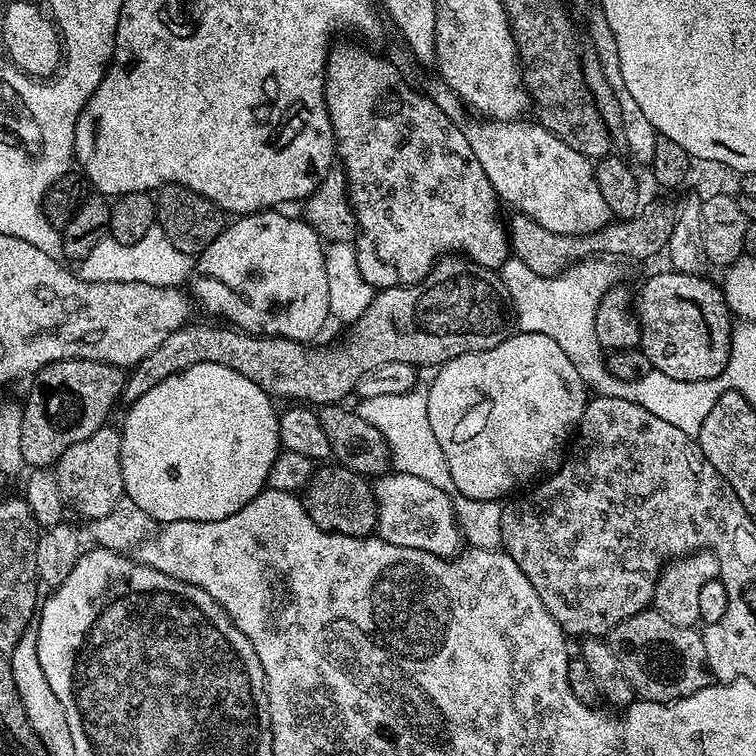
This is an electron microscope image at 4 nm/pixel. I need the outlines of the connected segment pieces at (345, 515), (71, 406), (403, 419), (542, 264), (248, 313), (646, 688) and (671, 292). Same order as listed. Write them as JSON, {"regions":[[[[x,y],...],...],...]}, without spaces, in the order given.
{"regions":[[[[331,466],[313,475],[302,493],[306,514],[322,530],[337,532],[343,536],[371,536],[376,532],[378,509],[373,485],[354,470]]],[[[56,360],[35,373],[28,401],[23,401],[22,404],[22,458],[25,465],[29,469],[55,465],[60,455],[74,446],[74,442],[82,442],[90,438],[94,430],[105,427],[109,423],[108,415],[111,414],[112,407],[120,400],[125,379],[125,369],[93,360]]],[[[413,390],[406,394],[382,394],[378,398],[366,398],[360,400],[354,410],[359,416],[366,418],[370,426],[378,429],[382,438],[386,438],[395,471],[414,474],[414,478],[422,478],[430,482],[430,486],[438,486],[438,490],[443,492],[456,492],[454,478],[450,478],[450,466],[446,466],[446,454],[442,454],[442,446],[438,446],[434,430],[430,430],[428,398],[423,391]]],[[[645,203],[640,211],[635,212],[629,220],[609,222],[605,228],[597,232],[591,232],[589,236],[563,236],[546,230],[546,226],[538,226],[538,222],[534,222],[529,216],[522,215],[521,212],[513,211],[511,215],[512,217],[507,217],[506,220],[511,255],[517,260],[526,262],[526,266],[530,266],[530,270],[534,270],[534,274],[539,276],[556,276],[559,272],[566,271],[571,264],[576,264],[585,259],[589,253],[599,254],[604,258],[621,258],[620,256],[625,256],[628,260],[648,260],[651,256],[658,255],[659,252],[661,255],[668,247],[668,239],[670,238],[670,230],[674,219],[674,212],[671,207],[668,209],[664,204]]],[[[265,210],[233,219],[236,221],[224,227],[222,234],[218,234],[218,238],[214,238],[214,242],[210,242],[210,246],[206,246],[206,250],[195,257],[190,292],[199,307],[201,304],[206,311],[221,316],[216,318],[239,331],[251,332],[254,336],[281,336],[287,340],[312,342],[323,330],[324,323],[330,320],[325,245],[319,233],[305,219],[295,220],[282,213],[280,210]]],[[[645,610],[618,622],[618,626],[610,633],[610,643],[614,650],[614,658],[618,658],[618,666],[622,666],[622,674],[626,674],[626,682],[630,682],[637,697],[671,702],[708,687],[710,673],[706,646],[703,635],[696,631],[695,627],[674,626],[674,622],[666,622],[666,618],[662,618],[662,614],[658,614],[655,610]]],[[[656,272],[640,288],[634,311],[640,322],[638,345],[655,371],[678,382],[698,382],[720,376],[732,345],[734,317],[728,311],[724,289],[707,275]]]]}

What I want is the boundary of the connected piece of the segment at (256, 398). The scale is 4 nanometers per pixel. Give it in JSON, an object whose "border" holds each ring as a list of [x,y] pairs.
{"border":[[[203,364],[202,366],[190,366],[181,372],[170,374],[166,382],[158,382],[154,390],[146,390],[138,402],[134,402],[127,409],[128,417],[120,428],[120,437],[122,438],[122,482],[124,483],[124,494],[130,497],[133,502],[150,518],[155,520],[157,525],[173,524],[174,522],[218,522],[238,510],[242,506],[250,503],[260,492],[264,491],[268,483],[270,466],[274,466],[274,458],[282,450],[280,446],[280,417],[278,408],[275,408],[273,397],[265,394],[250,378],[242,378],[234,370],[226,366],[214,366],[213,364]]]}

